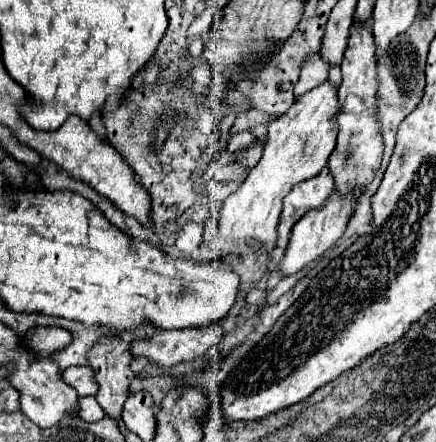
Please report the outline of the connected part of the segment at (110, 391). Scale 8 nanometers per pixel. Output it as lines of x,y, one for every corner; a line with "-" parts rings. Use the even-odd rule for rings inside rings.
107,335
107,337
101,337
87,353
87,365
93,369
95,373
95,383
99,385
99,391
97,391
97,401
99,405
105,409
105,413
115,419
115,421
121,421
121,413
123,413
123,403
125,399
129,397
131,389
129,389
129,383
131,379
135,377
133,369
131,369
131,357
129,357
129,343
123,341
121,337
115,337
115,335

